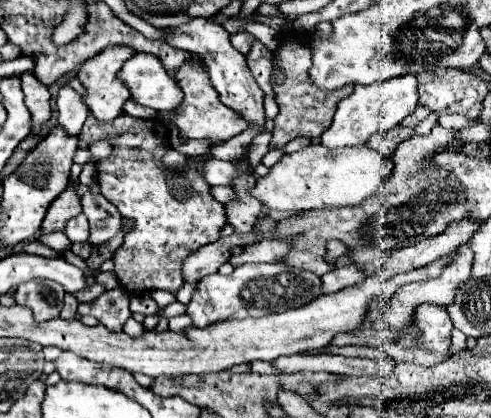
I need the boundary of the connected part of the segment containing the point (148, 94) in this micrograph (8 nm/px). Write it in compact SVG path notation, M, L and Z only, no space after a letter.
M138 52L126 60L120 70L120 80L130 88L134 100L156 112L174 110L184 98L180 84L154 54Z

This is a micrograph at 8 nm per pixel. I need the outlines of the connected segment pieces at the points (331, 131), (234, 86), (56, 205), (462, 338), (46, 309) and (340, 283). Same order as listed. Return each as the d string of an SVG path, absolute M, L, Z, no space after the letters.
M402 74L378 84L358 84L354 92L338 102L332 126L320 136L322 144L328 148L348 146L348 144L366 144L376 132L386 132L398 126L406 116L414 112L418 104L418 80L414 74Z
M194 18L194 20L190 20L190 24L184 24L182 28L168 30L168 32L172 34L172 38L168 40L170 46L176 46L176 48L182 48L188 52L196 52L204 60L204 64L208 66L208 72L210 72L210 80L212 80L216 92L220 94L220 100L226 106L242 112L250 124L262 126L262 122L264 122L264 106L262 106L264 92L252 78L248 64L246 64L246 56L232 48L230 34L214 20L204 20L204 18Z
M78 184L68 186L58 198L50 204L46 212L46 220L42 222L42 234L54 232L54 230L64 230L66 222L82 212L82 204L78 198Z
M457 328L452 330L452 340L450 352L448 354L456 354L457 352L466 349L467 336Z
M26 282L16 288L16 302L32 308L36 320L56 318L64 304L64 288L58 282Z
M344 266L344 268L338 268L338 270L328 272L328 274L322 276L322 290L324 290L324 294L338 292L342 288L360 284L364 278L368 278L368 274L362 268L358 268L358 266Z

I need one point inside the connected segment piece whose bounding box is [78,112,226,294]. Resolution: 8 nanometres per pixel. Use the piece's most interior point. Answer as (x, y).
(174, 214)

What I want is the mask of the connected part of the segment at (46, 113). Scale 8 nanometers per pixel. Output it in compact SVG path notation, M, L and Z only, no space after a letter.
M32 72L22 74L22 90L26 106L32 112L32 134L40 132L40 126L50 118L50 92Z

